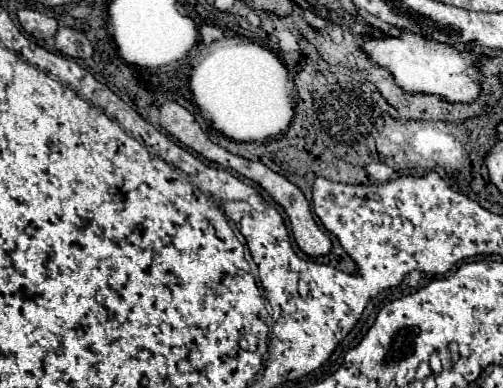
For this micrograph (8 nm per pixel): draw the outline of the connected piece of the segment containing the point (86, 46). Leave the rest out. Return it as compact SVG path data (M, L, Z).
M64 25L58 29L54 41L56 41L56 49L62 55L72 57L72 59L88 59L94 53L94 49L92 49L90 41L86 39L86 35L82 35L80 31L68 29Z

